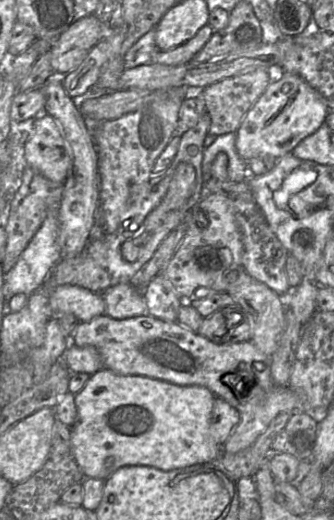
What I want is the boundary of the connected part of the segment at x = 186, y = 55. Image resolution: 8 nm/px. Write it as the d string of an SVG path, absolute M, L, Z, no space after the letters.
M209 24L203 26L196 35L184 44L167 51L154 51L151 63L164 65L183 65L190 63L193 57L203 48L213 34L213 29Z

